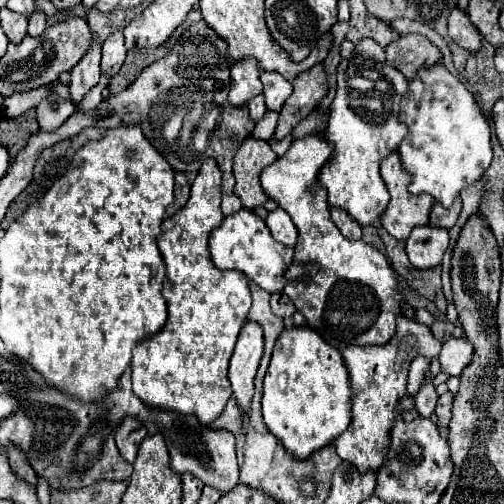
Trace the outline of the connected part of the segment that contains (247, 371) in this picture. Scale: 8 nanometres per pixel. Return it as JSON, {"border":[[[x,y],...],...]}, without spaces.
{"border":[[[246,321],[244,327],[240,329],[228,373],[234,397],[242,413],[248,411],[250,399],[254,395],[254,375],[262,357],[262,345],[264,345],[262,327],[254,321]]]}

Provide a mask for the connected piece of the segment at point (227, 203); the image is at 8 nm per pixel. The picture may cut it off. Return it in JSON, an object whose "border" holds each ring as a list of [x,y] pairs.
{"border":[[[224,191],[224,195],[222,195],[222,213],[230,215],[230,213],[236,213],[238,209],[242,209],[242,203],[234,195],[234,191]]]}

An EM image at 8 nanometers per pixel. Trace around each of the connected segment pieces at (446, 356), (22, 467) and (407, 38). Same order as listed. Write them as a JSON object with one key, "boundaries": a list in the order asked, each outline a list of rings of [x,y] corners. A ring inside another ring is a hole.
{"boundaries":[[[[464,337],[448,339],[442,345],[442,351],[438,355],[440,369],[448,375],[460,375],[462,369],[470,363],[470,359],[472,359],[472,347],[470,347],[470,341]]],[[[8,445],[6,451],[8,451],[8,459],[10,459],[12,471],[14,471],[18,477],[24,477],[24,481],[28,481],[28,483],[32,483],[32,485],[36,487],[36,473],[34,473],[34,469],[30,467],[30,463],[26,463],[28,459],[22,457],[22,451],[18,451],[18,447],[14,447],[14,445]]],[[[404,35],[396,43],[390,43],[386,47],[386,59],[388,63],[394,63],[394,67],[412,81],[416,73],[422,67],[430,67],[440,61],[440,51],[436,45],[428,41],[424,35]]]]}

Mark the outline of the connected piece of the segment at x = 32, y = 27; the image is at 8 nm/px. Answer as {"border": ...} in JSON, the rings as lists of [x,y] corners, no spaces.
{"border":[[[36,7],[36,11],[34,11],[32,17],[30,17],[28,33],[30,33],[30,35],[42,35],[42,31],[46,29],[46,25],[48,25],[48,15],[46,15],[40,7]]]}

